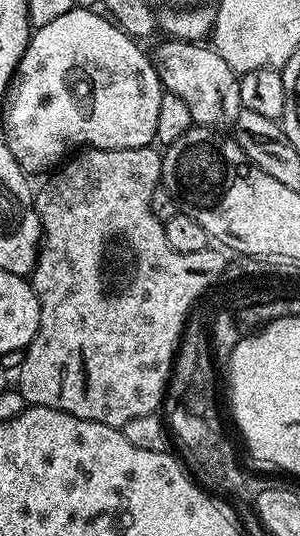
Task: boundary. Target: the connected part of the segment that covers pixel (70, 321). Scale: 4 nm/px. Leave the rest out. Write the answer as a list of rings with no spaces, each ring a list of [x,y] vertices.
[[[154,146],[116,151],[83,149],[74,157],[68,158],[40,191],[38,188],[34,192],[41,242],[38,244],[37,258],[29,275],[29,282],[39,298],[39,324],[33,341],[22,352],[23,364],[17,367],[17,390],[30,406],[57,409],[61,413],[69,413],[85,421],[97,421],[101,425],[120,429],[135,417],[156,414],[164,406],[167,385],[171,377],[171,364],[175,362],[175,352],[179,349],[183,328],[187,326],[189,316],[192,314],[191,306],[200,302],[203,287],[206,287],[215,275],[219,275],[223,259],[222,255],[216,254],[186,254],[173,249],[173,245],[169,243],[169,237],[165,235],[163,228],[164,220],[155,216],[155,207],[151,204],[155,199],[155,190],[159,187],[159,178],[163,175],[163,159],[158,153],[160,154]]]

